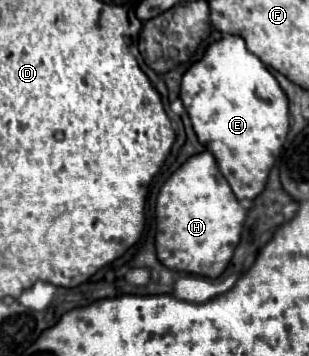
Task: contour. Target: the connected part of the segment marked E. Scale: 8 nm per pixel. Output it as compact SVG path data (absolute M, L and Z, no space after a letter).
M224 35L220 41L210 43L196 63L182 75L180 99L192 121L198 141L214 155L220 173L226 177L236 199L254 199L266 185L270 167L274 165L286 135L288 135L288 97L278 85L276 77L266 65L246 49L246 41L238 35Z

